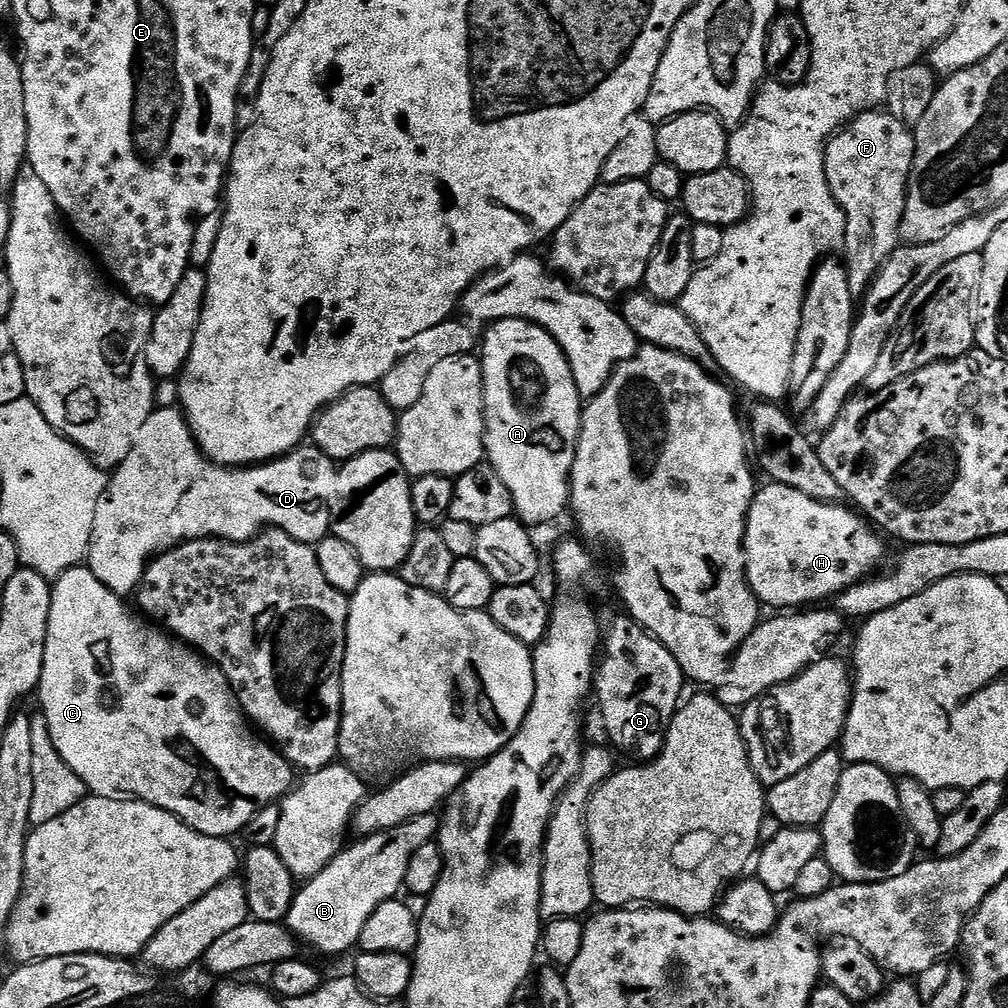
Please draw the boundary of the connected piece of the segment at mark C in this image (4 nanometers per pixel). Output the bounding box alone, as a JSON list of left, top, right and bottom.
[38,566,294,838]

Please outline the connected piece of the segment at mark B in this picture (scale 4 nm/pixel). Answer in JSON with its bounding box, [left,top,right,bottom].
[286,814,438,956]

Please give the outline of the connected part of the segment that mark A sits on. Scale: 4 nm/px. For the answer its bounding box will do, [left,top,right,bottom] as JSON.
[478,320,582,526]

